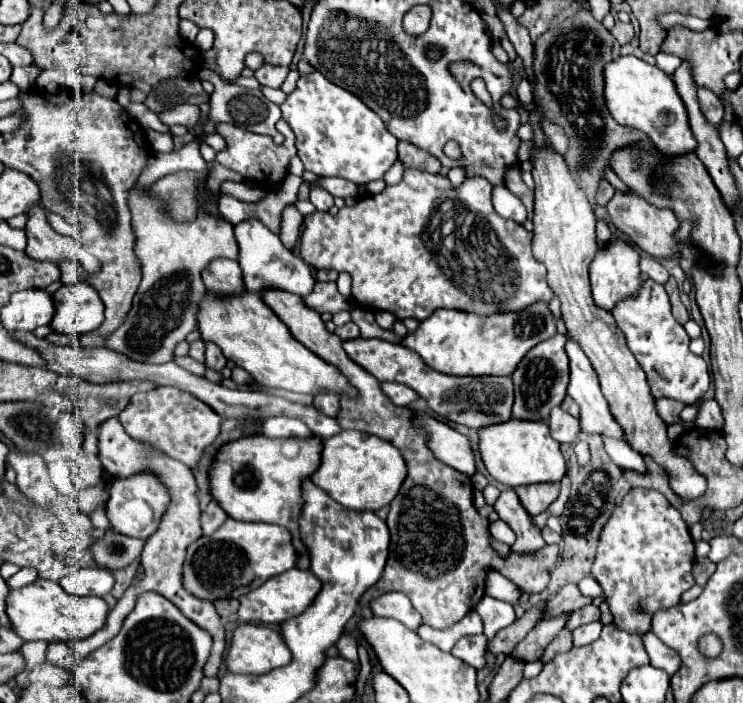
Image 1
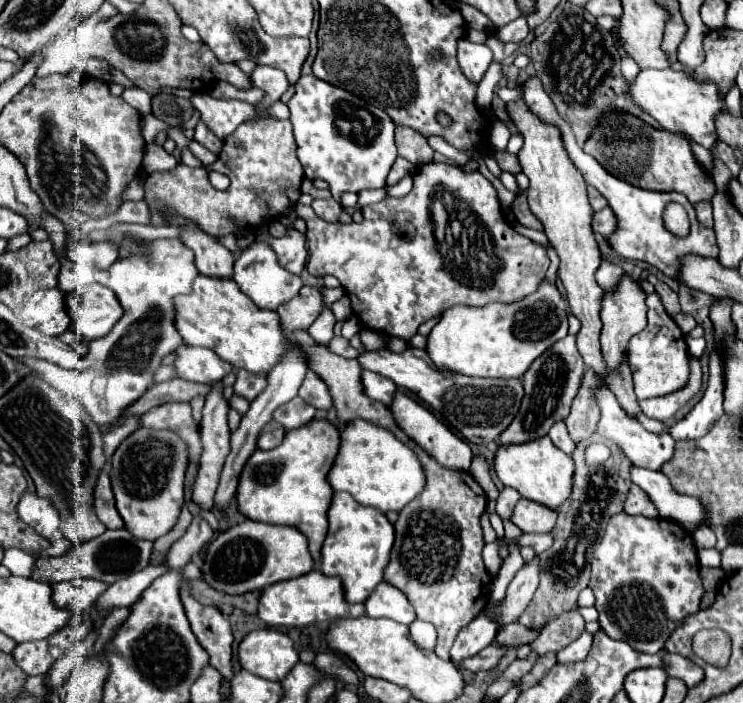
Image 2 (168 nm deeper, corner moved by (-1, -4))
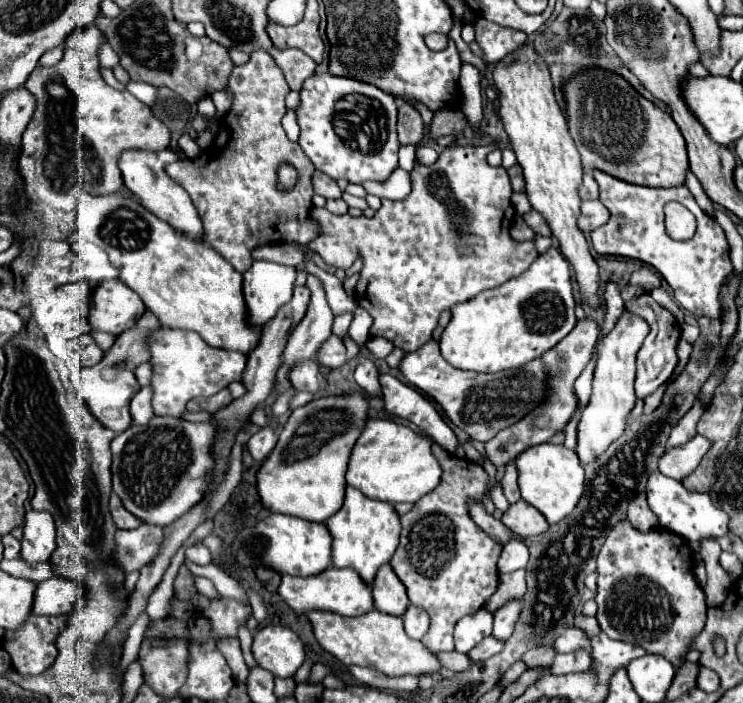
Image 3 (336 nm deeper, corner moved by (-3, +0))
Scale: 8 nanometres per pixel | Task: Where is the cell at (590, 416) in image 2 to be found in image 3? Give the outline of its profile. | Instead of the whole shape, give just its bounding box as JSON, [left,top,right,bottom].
[576,309,650,463]

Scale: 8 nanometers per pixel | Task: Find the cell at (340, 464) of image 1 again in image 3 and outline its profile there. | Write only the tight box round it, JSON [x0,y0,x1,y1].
[346,419,442,503]

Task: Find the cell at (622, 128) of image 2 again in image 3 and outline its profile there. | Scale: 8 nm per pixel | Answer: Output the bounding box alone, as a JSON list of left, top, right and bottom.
[566,73,686,187]

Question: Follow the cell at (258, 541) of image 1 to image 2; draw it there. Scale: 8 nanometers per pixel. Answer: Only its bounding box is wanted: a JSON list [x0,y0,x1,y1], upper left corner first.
[202,521,314,593]

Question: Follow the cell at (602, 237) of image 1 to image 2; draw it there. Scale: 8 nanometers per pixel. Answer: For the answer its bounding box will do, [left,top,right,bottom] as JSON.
[596,259,624,293]

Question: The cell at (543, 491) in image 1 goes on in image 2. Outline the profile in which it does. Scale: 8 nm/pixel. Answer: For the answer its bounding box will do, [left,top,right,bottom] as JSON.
[512,499,556,533]

